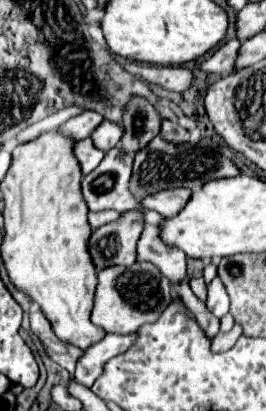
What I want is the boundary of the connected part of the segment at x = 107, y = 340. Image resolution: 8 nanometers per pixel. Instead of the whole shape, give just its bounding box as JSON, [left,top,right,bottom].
[74,334,136,388]

